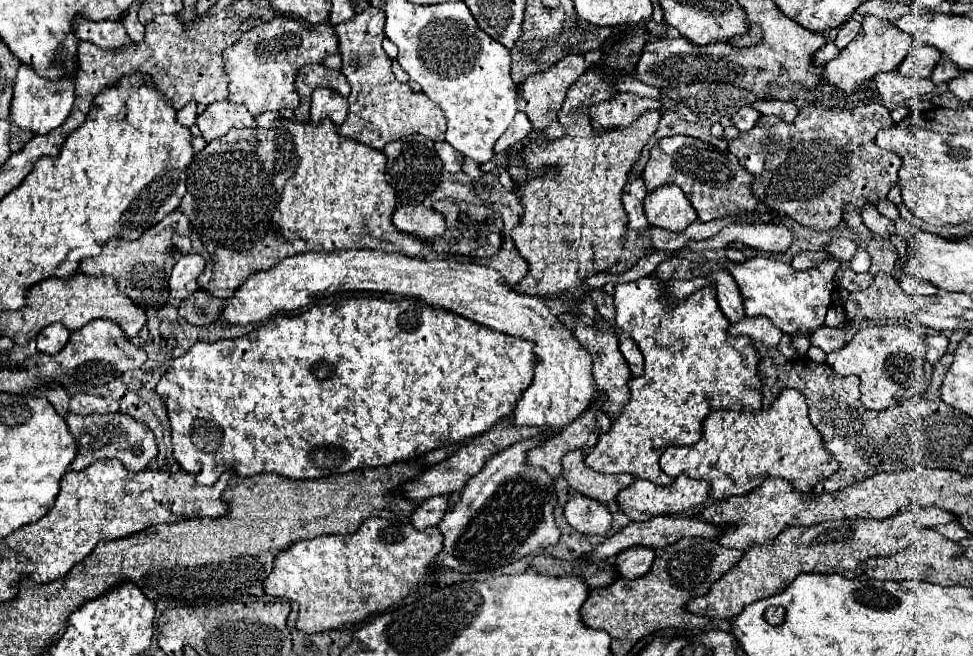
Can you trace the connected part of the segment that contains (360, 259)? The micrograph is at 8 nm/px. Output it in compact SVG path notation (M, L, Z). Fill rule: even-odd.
M368 249L300 253L282 259L268 271L252 273L236 293L226 299L218 321L224 325L260 323L276 313L296 311L310 305L316 297L326 297L338 291L388 291L404 297L414 295L434 307L450 309L490 329L534 341L534 353L540 361L534 367L532 385L522 393L522 401L518 401L514 409L514 425L538 425L558 431L574 421L594 397L590 355L574 339L574 333L552 315L546 301L514 291L502 281L498 271L474 263L458 263L450 259L428 261Z

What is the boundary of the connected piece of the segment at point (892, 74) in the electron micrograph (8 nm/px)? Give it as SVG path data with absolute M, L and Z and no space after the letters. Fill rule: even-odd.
M898 69L888 71L888 73L880 73L874 77L874 81L876 81L876 87L880 91L880 97L886 103L902 103L908 99L926 97L934 91L934 83L930 77L928 79L906 77Z

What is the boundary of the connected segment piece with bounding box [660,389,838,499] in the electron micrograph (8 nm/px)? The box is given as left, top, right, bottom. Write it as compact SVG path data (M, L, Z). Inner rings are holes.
M782 389L770 407L772 409L758 409L758 411L716 409L704 419L702 437L698 443L690 447L668 447L662 453L660 457L662 471L670 477L688 475L692 479L708 481L712 485L710 499L728 499L734 495L750 493L758 489L762 481L766 481L768 477L784 477L792 481L796 489L810 493L818 481L838 471L838 461L834 461L834 457L828 453L820 431L816 431L816 427L810 423L808 407L802 393L798 393L796 389Z

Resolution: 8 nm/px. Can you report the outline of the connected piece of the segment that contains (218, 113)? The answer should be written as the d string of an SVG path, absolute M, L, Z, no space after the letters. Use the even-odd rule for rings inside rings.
M230 101L212 103L210 107L206 107L206 113L196 117L196 123L206 141L226 135L232 127L256 127L254 117L248 113L246 107Z

